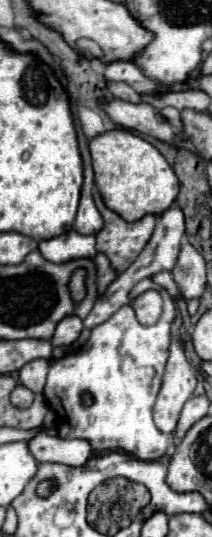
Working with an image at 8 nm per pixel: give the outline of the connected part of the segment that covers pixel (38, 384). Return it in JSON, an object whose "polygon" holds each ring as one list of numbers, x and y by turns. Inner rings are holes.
{"polygon":[[32,360,28,364,24,364,20,370,18,370,18,376,20,376,20,382,30,388,32,392,42,392,44,388,44,382,46,382,46,372,48,372,48,360]]}

